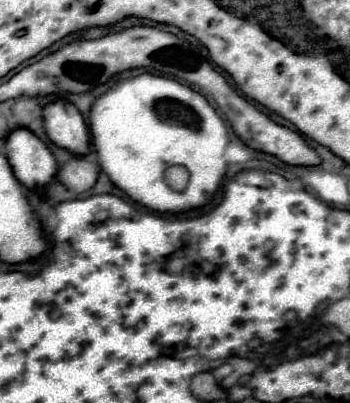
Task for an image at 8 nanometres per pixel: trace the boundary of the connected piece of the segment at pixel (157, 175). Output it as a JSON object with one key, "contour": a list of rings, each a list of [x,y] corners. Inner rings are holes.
{"contour":[[[139,74],[135,78],[115,84],[111,90],[107,90],[103,96],[95,100],[89,114],[89,128],[91,128],[93,148],[97,152],[101,170],[133,202],[153,212],[181,214],[181,212],[205,206],[213,198],[213,194],[219,190],[221,180],[227,172],[225,148],[229,144],[229,132],[223,126],[223,120],[201,94],[193,92],[189,86],[183,86],[173,78]],[[171,166],[183,166],[189,172],[189,182],[181,192],[173,190],[165,182],[165,172]]]}

